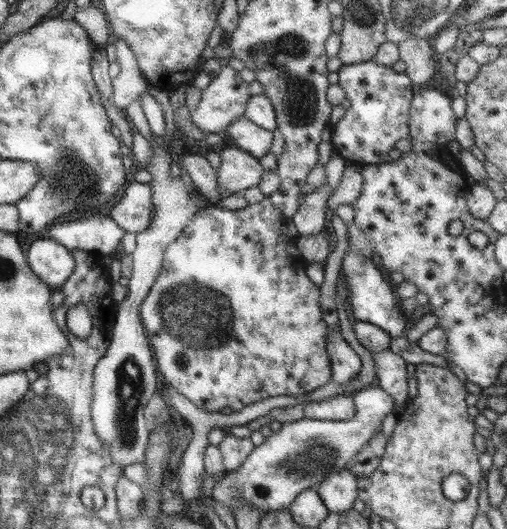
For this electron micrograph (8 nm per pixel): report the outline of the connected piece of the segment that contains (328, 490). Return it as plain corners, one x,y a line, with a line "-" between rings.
346,466
330,473
317,491
330,511
348,511
358,498
357,476

